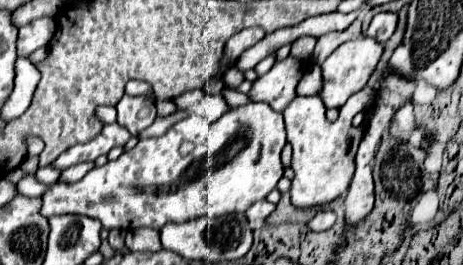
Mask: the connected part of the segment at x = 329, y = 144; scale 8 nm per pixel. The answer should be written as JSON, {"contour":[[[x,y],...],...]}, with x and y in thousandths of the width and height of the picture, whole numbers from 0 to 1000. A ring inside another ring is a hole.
{"contour":[[[788,325],[756,362],[739,400],[734,423],[741,426],[732,426],[734,438],[726,460],[695,460],[691,475],[680,475],[680,460],[704,453],[704,400],[691,362],[663,370],[641,362],[613,415],[622,536],[635,558],[631,619],[626,619],[635,642],[635,672],[631,672],[631,702],[626,702],[626,755],[639,785],[691,785],[734,740],[747,740],[747,717],[756,702],[756,679],[760,679],[765,634],[769,634],[765,596],[769,596],[773,543],[812,415],[810,370],[810,340]],[[775,423],[786,423],[786,460],[778,475],[760,475],[760,453]]]}

